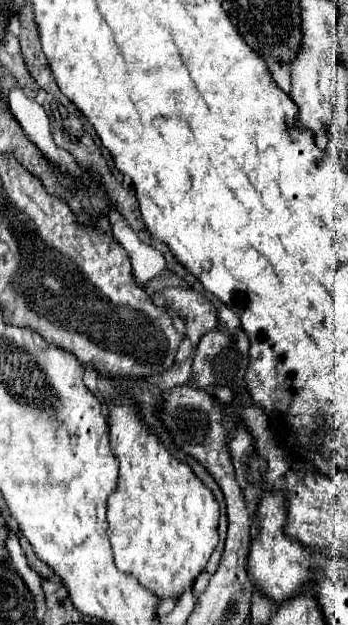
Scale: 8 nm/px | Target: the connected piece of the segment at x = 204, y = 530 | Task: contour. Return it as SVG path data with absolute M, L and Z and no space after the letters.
M130 395L110 403L108 427L120 467L116 489L106 501L116 567L134 575L154 595L176 599L204 571L218 543L220 507L190 465L178 461L148 429Z

